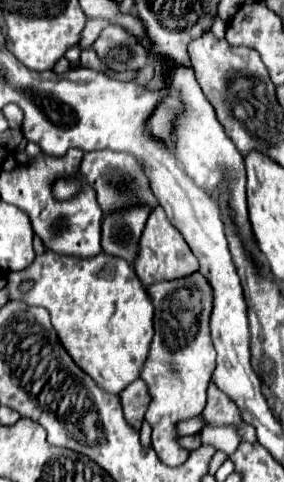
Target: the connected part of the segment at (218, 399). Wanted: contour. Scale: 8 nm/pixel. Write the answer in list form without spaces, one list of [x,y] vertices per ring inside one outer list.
[[[211,382],[207,388],[207,406],[201,412],[201,418],[203,418],[205,426],[233,426],[233,428],[237,428],[241,442],[257,442],[253,426],[241,418],[237,404],[227,394],[223,394],[215,386],[215,382]]]

